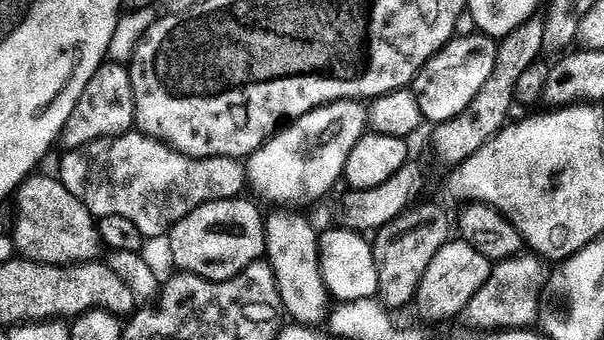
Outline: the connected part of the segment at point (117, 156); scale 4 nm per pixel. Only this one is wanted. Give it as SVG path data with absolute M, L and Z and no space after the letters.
M132 132L120 138L102 138L82 150L72 150L62 155L58 177L72 198L79 198L96 219L109 216L124 217L138 230L140 235L159 238L168 233L172 226L189 216L206 202L238 198L248 185L247 167L237 158L190 158L172 150L164 142L150 138L148 134Z

